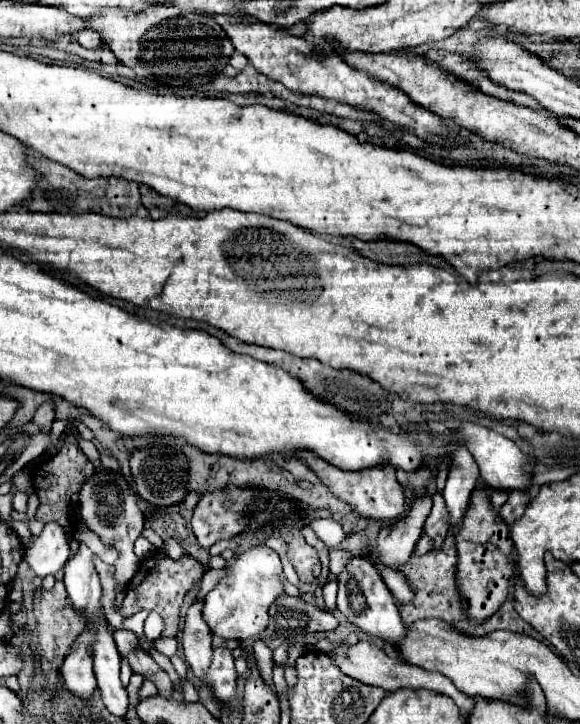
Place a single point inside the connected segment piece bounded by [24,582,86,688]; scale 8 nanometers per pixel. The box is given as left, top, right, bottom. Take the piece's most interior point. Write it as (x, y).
(59, 624)

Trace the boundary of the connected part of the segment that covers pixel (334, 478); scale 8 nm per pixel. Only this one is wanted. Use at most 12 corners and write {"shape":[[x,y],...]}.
{"shape":[[316,454],[300,456],[360,516],[404,516],[394,466],[344,472]]}

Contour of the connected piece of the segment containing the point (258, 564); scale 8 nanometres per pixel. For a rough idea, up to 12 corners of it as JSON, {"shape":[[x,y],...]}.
{"shape":[[268,546],[230,560],[206,596],[216,636],[256,640],[284,592]]}

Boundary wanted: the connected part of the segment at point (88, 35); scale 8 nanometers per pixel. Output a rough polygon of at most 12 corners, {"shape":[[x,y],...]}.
{"shape":[[94,30],[78,32],[84,48],[100,46],[100,34]]}

